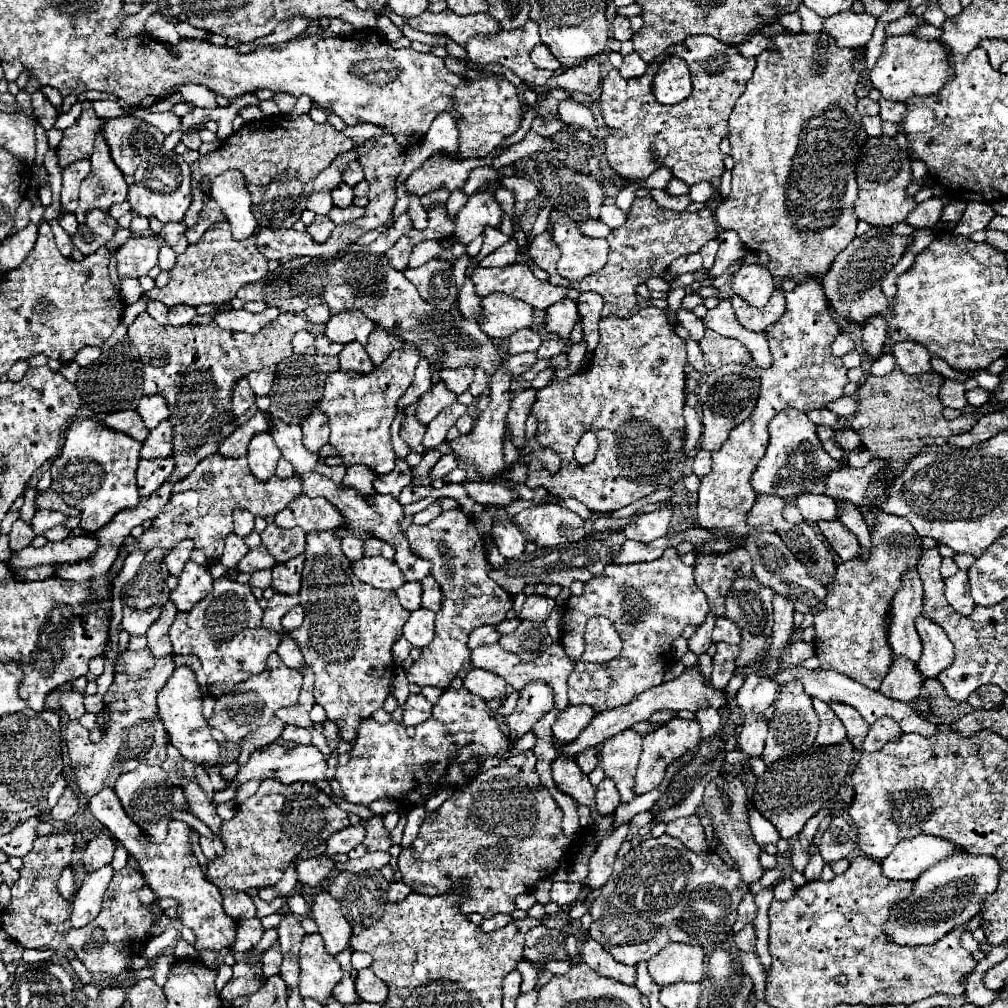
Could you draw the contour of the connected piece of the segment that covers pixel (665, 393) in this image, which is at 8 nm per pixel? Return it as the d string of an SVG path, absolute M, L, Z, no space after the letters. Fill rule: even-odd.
M646 307L646 309L640 309L634 317L620 318L620 317L608 317L608 319L602 319L600 321L600 343L598 347L594 349L592 353L592 359L590 359L590 365L586 369L586 373L582 375L570 375L568 379L560 379L560 381L552 381L550 385L546 385L544 389L540 389L536 393L536 403L532 407L536 419L538 419L538 433L536 433L536 439L546 447L546 449L556 449L558 455L562 455L562 469L558 473L550 473L542 467L540 461L530 461L530 473L528 473L528 481L526 481L526 487L528 489L536 489L536 487L544 487L550 495L556 495L556 497L574 497L578 499L580 503L584 503L586 507L590 507L592 511L598 511L598 513L608 513L608 511L616 511L616 509L622 509L630 503L634 503L636 499L640 497L646 497L658 489L664 489L664 487L674 487L682 477L684 477L684 445L682 445L682 439L678 435L680 429L684 429L684 417L682 417L682 409L684 409L684 383L686 383L686 371L684 371L684 365L686 365L686 343L676 335L674 327L670 325L668 321L668 313L664 309L658 309L658 307ZM584 431L594 431L596 437L598 437L599 449L597 455L590 465L580 465L576 459L574 459L574 449L580 441L580 437L584 435Z

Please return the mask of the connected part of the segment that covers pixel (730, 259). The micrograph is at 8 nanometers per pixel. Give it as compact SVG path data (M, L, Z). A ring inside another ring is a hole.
M722 231L718 235L718 241L720 241L718 259L716 259L714 267L708 271L710 277L722 275L730 267L730 263L734 263L736 259L740 259L740 257L746 255L746 245L740 241L740 237L738 237L736 231Z

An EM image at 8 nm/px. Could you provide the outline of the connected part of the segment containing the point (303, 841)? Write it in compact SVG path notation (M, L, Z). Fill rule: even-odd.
M262 781L256 795L252 795L248 801L236 807L236 815L230 821L222 823L222 835L226 853L222 857L216 857L208 865L208 881L216 887L232 887L236 891L248 891L252 887L272 887L276 885L290 861L300 855L302 851L310 851L330 839L332 833L342 831L350 825L348 813L338 809L338 805L316 785L308 783L294 783L294 785L280 785L278 781Z

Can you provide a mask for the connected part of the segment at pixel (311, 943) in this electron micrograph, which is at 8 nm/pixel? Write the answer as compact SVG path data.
M306 933L300 949L300 995L312 997L320 1003L332 995L334 985L342 977L338 961L324 949L324 941L318 933Z

